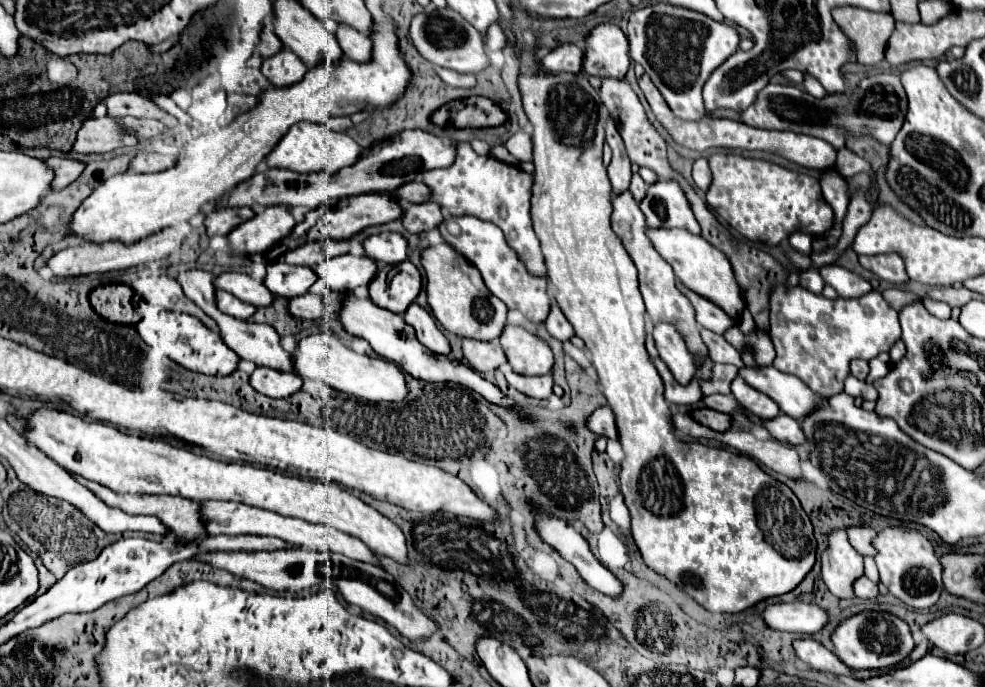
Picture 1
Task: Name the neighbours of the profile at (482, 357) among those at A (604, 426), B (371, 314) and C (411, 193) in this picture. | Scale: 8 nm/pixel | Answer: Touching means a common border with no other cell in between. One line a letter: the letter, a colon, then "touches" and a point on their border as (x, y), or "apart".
A: apart
B: touches (474, 369)
C: apart

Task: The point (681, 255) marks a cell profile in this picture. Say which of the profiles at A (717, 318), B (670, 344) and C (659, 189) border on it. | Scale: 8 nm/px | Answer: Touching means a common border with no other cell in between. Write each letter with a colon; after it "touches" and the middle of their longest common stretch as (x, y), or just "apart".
A: touches (708, 299)
B: apart
C: touches (675, 227)

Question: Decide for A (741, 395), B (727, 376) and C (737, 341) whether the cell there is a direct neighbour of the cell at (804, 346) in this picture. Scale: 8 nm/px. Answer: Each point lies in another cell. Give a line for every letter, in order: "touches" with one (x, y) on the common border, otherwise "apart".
A: apart
B: apart
C: touches (773, 345)

